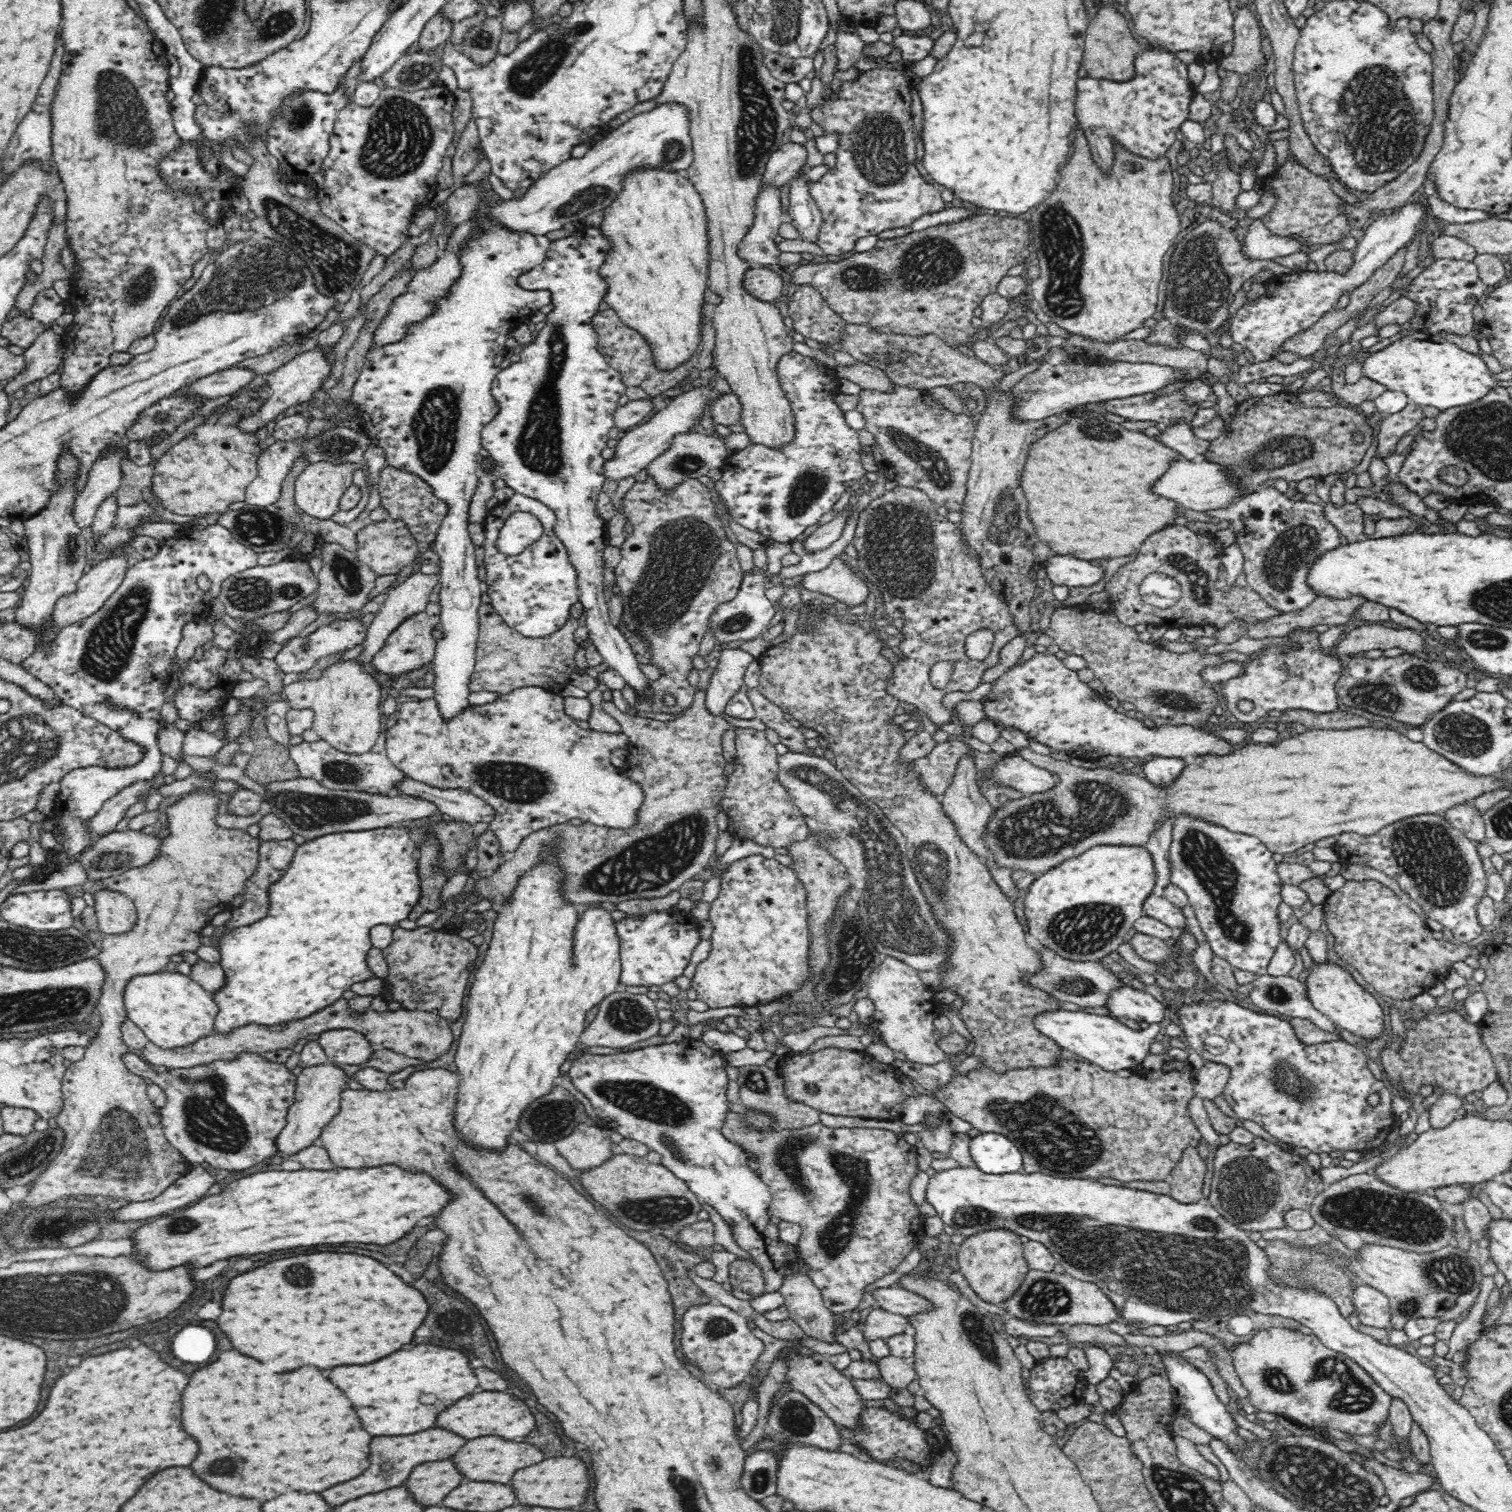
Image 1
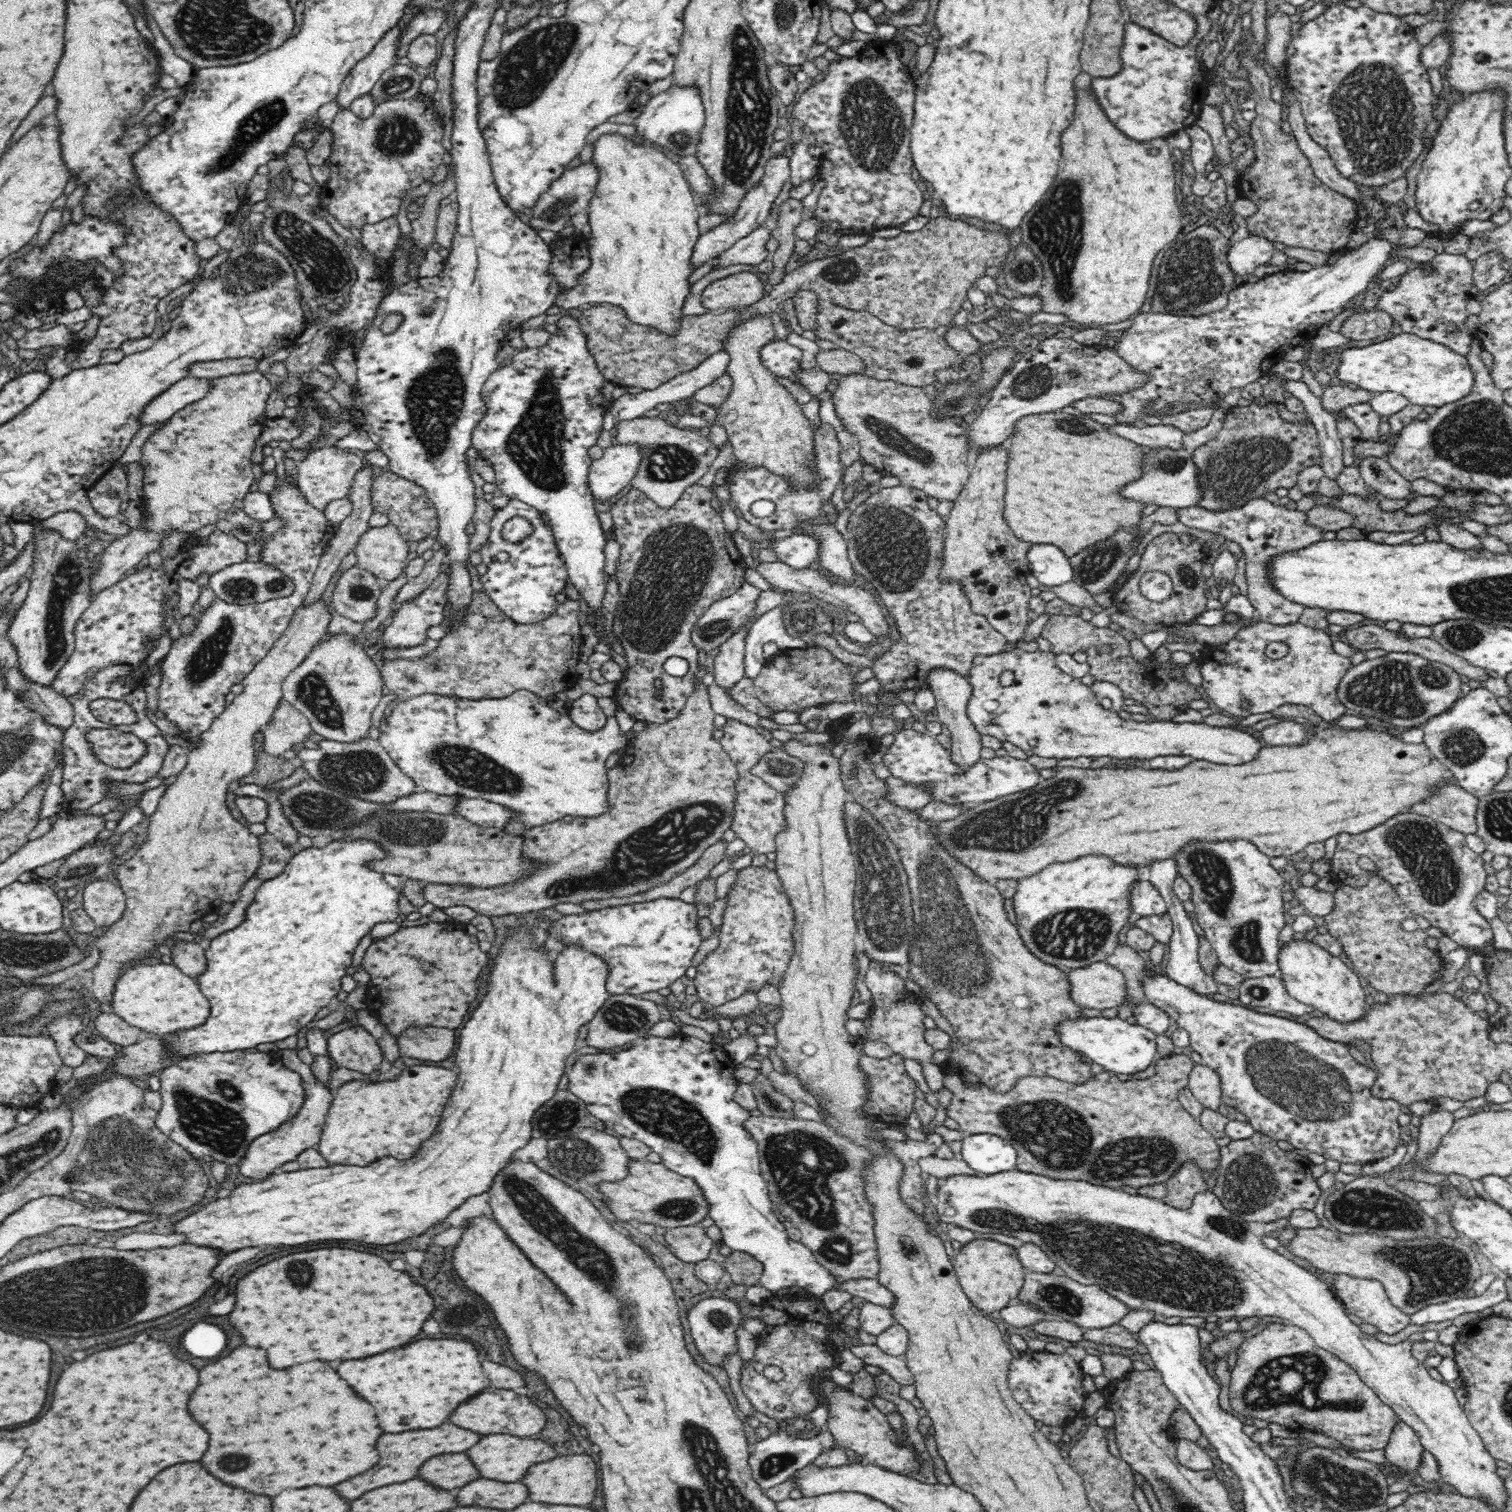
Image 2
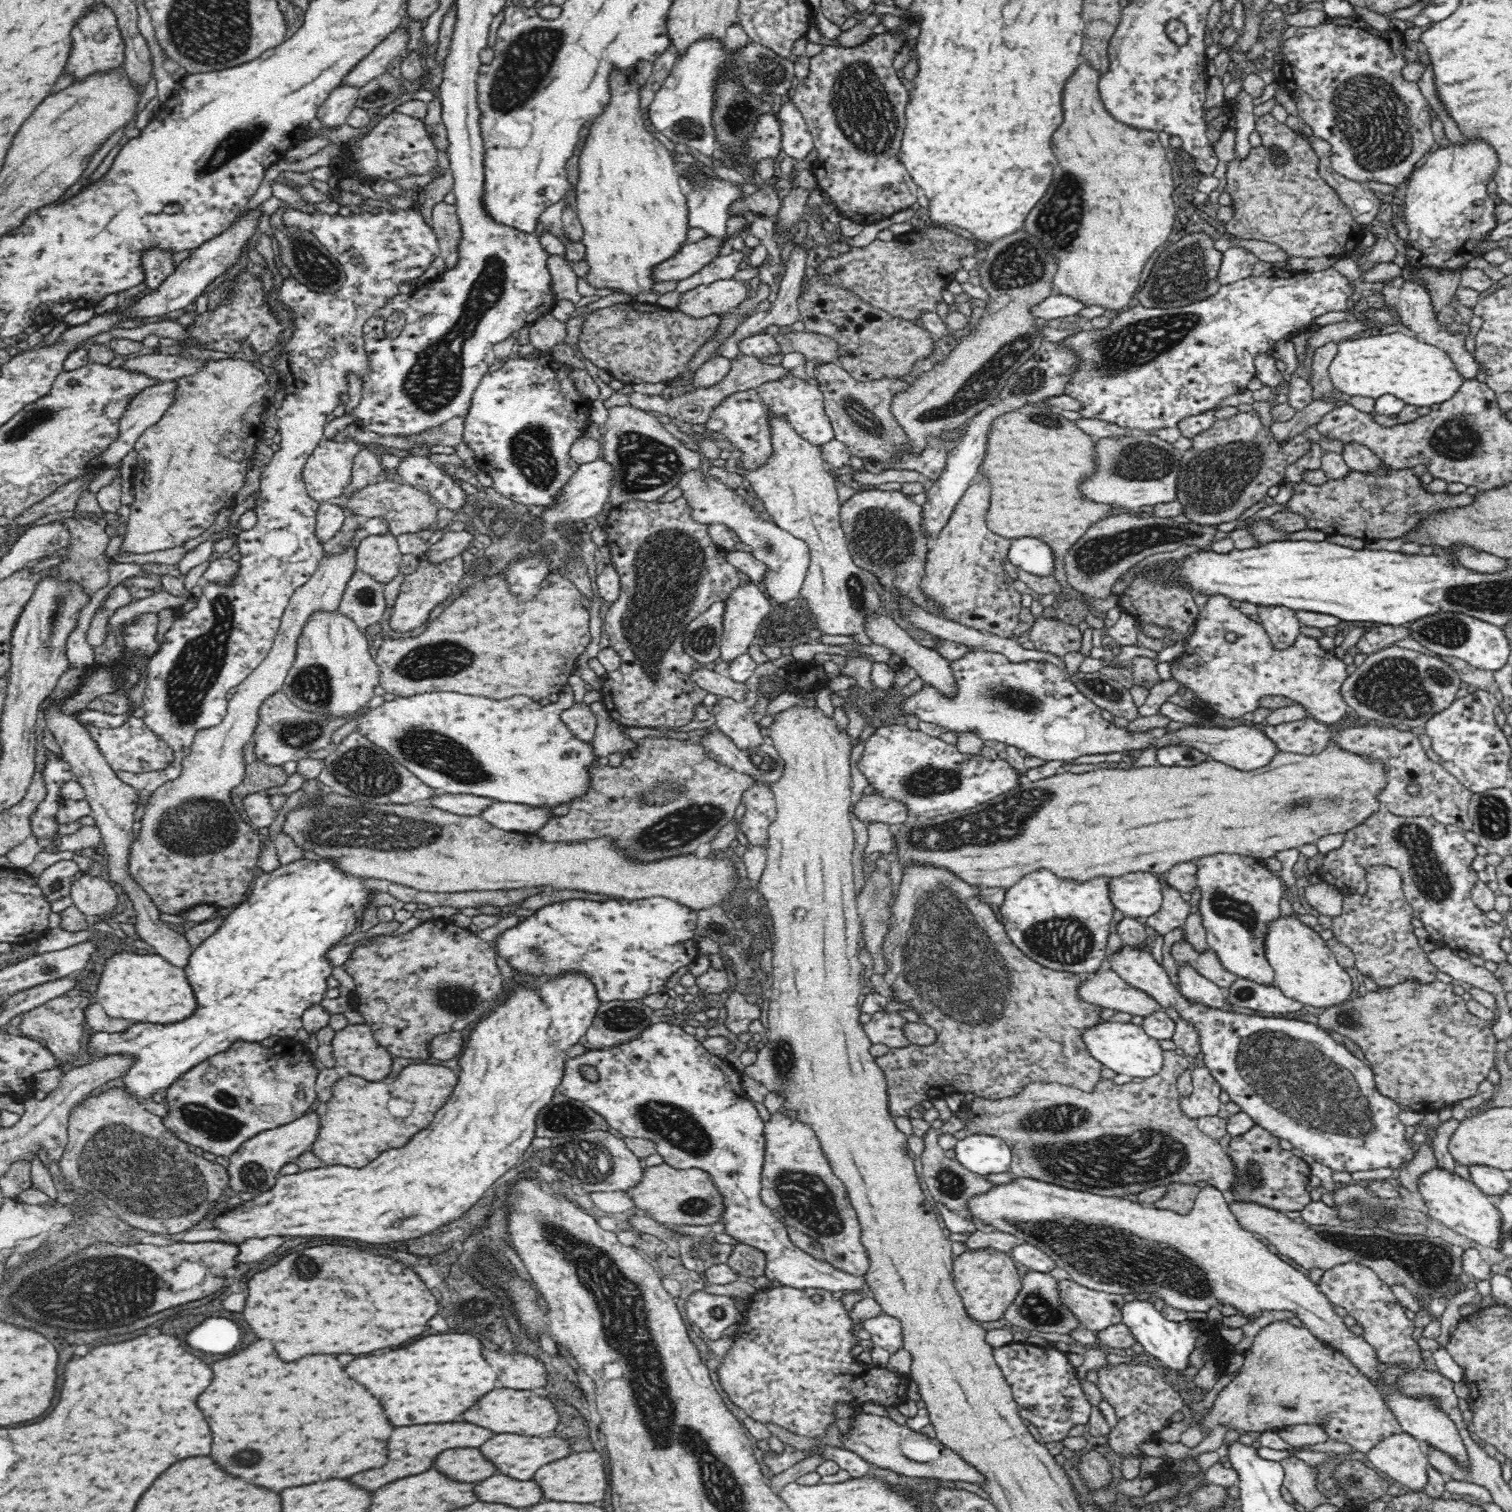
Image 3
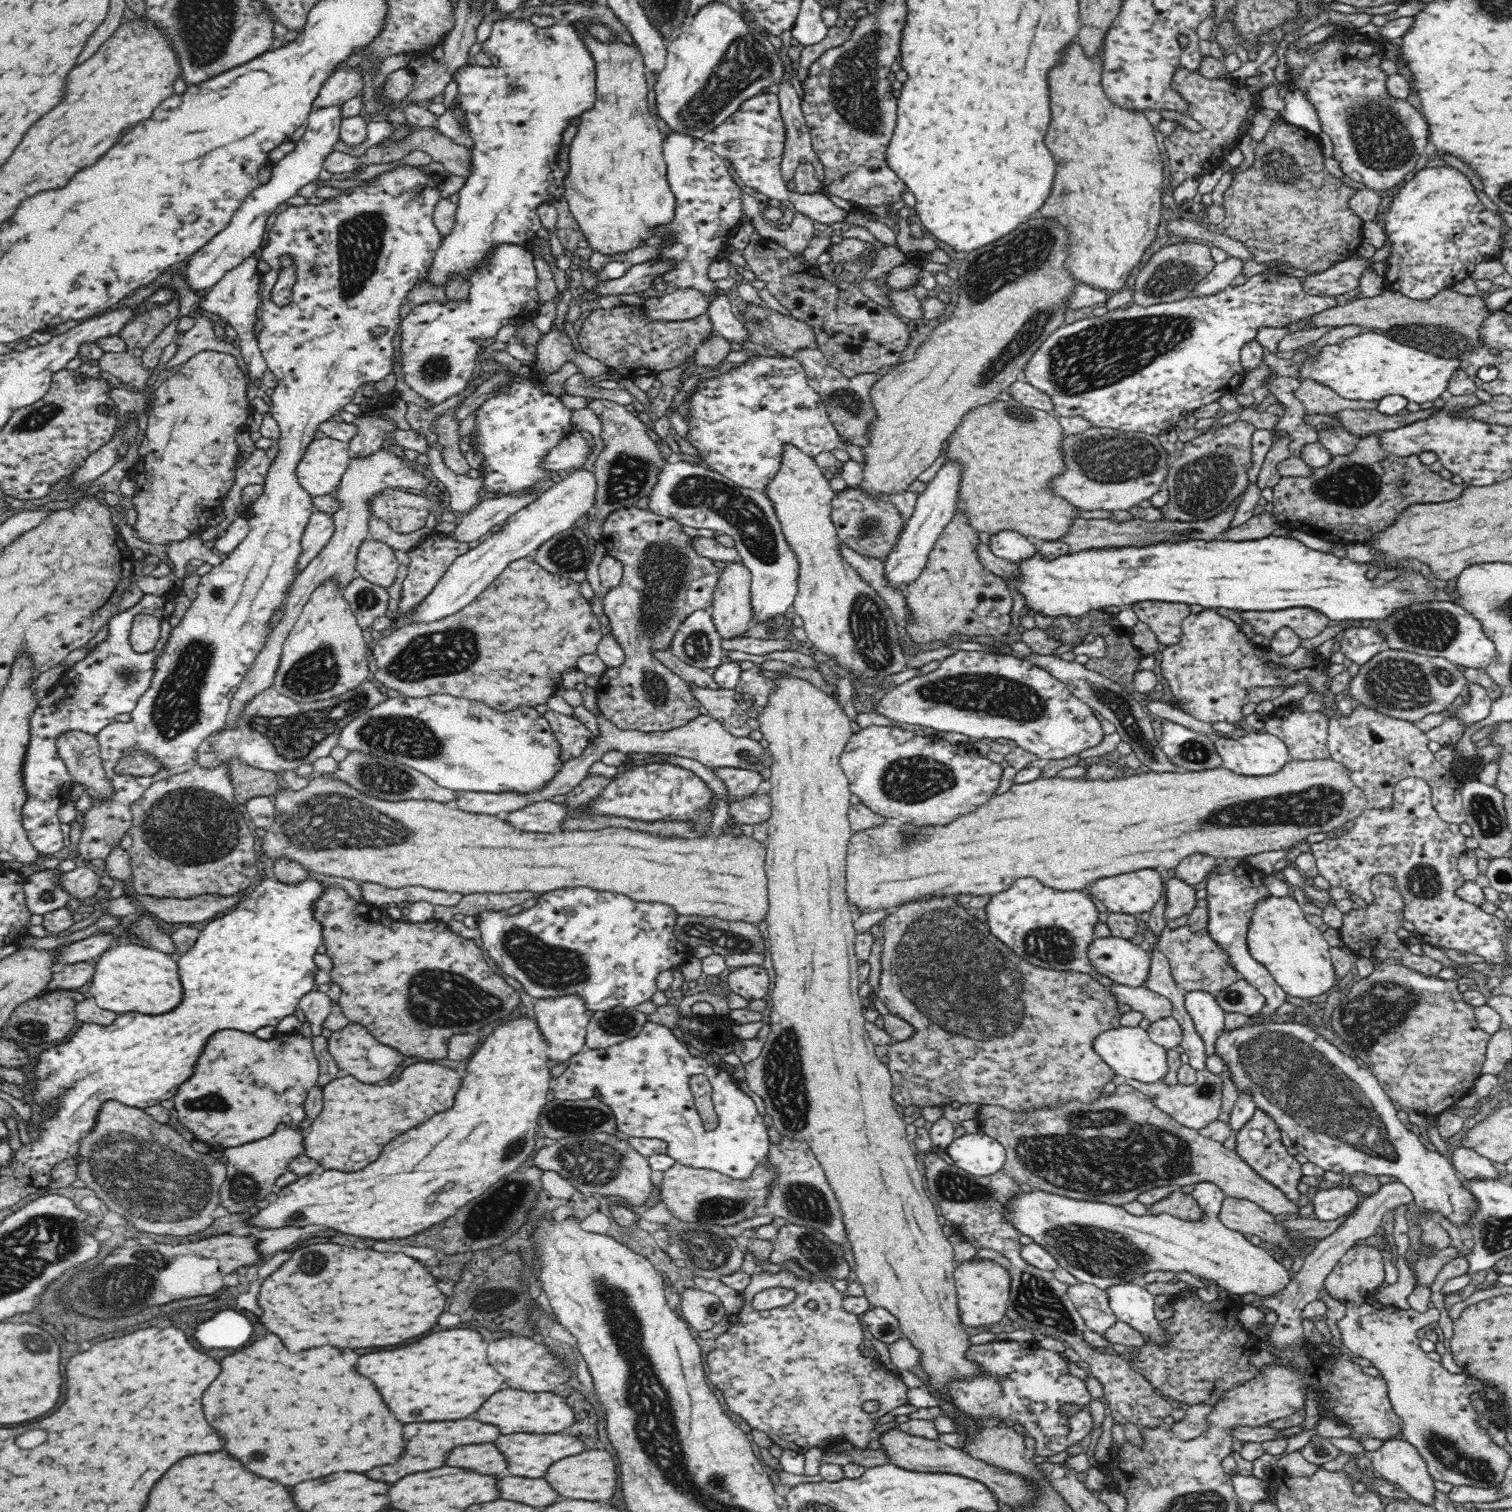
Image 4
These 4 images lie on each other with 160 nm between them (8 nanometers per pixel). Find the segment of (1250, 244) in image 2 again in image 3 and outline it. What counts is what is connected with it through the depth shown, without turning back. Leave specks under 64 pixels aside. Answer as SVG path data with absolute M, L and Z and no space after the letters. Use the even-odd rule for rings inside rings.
M1230 248L1223 254L1221 268L1218 270L1216 280L1220 285L1226 286L1252 276L1257 257L1244 248Z

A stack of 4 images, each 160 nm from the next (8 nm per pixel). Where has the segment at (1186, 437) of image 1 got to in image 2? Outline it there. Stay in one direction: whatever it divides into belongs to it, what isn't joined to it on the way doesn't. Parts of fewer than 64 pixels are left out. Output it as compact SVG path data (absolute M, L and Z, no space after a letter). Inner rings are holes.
M1102 424L1110 433L1114 433L1127 441L1135 442L1144 448L1182 449L1184 433L1172 425L1136 425L1136 424Z

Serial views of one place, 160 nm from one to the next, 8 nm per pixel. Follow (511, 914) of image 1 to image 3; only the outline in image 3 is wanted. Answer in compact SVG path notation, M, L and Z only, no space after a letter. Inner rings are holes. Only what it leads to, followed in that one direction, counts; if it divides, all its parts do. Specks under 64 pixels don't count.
M566 973L560 975L541 984L537 991L524 988L516 988L508 1000L504 1004L497 1007L494 1013L480 1022L477 1022L473 1031L470 1033L468 1044L464 1047L462 1055L459 1059L458 1075L459 1079L454 1089L454 1094L448 1098L448 1102L436 1112L434 1116L434 1124L430 1124L426 1130L418 1132L414 1136L414 1140L410 1140L410 1144L402 1146L402 1148L390 1148L386 1152L382 1152L382 1156L378 1156L378 1160L370 1162L364 1168L346 1168L346 1166L324 1166L322 1168L313 1168L310 1170L300 1171L295 1174L281 1176L277 1178L276 1184L268 1192L262 1192L260 1196L256 1196L250 1202L243 1202L240 1206L218 1219L214 1219L215 1227L222 1230L219 1236L222 1242L232 1242L232 1244L240 1244L248 1238L266 1238L266 1236L334 1236L334 1238L348 1238L348 1240L362 1240L362 1242L370 1242L370 1244L388 1244L388 1242L400 1242L400 1240L410 1240L410 1238L418 1238L422 1234L428 1234L436 1228L441 1228L449 1222L460 1219L468 1210L472 1208L478 1201L484 1197L486 1192L500 1176L504 1176L508 1170L519 1165L521 1158L529 1150L530 1145L535 1137L535 1120L541 1108L544 1108L555 1095L558 1084L562 1082L564 1076L564 1056L565 1049L574 1048L575 1044L582 1036L585 1036L588 1028L592 1024L598 1007L601 1005L596 997L596 989L587 980L584 975L578 973Z

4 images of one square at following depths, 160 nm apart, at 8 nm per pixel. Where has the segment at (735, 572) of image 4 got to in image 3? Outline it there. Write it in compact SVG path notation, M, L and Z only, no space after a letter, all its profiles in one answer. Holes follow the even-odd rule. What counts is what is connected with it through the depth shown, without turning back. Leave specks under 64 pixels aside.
M751 579L732 590L731 594L724 600L724 616L722 616L722 636L720 640L721 658L724 662L730 663L737 656L747 654L748 647L753 644L759 624L773 608L773 605L759 584Z

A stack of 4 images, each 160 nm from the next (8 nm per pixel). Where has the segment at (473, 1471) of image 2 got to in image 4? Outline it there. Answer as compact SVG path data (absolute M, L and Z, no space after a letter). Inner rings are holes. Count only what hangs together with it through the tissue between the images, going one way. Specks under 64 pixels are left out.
M470 1444L466 1448L454 1448L450 1452L448 1466L458 1466L466 1470L476 1470L476 1472L490 1472L490 1474L500 1474L502 1470L508 1468L506 1456L498 1452L494 1444Z

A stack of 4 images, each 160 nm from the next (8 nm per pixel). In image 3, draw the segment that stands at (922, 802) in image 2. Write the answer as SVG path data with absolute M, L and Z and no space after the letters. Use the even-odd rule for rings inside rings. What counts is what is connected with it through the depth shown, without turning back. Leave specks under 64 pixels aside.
M867 795L854 803L852 814L868 826L872 823L888 825L902 824L908 820L908 809L904 803L884 799L880 795Z

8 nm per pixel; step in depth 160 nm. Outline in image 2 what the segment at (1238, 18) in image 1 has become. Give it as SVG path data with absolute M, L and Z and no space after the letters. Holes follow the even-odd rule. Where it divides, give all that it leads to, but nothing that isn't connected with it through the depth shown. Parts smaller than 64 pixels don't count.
M1259 54L1242 55L1240 62L1247 68L1253 93L1251 99L1256 103L1256 117L1251 122L1251 136L1255 141L1254 162L1240 171L1236 180L1236 188L1240 198L1247 198L1254 202L1257 211L1244 218L1249 236L1260 236L1286 247L1302 248L1308 251L1322 252L1330 255L1333 252L1346 249L1351 234L1357 227L1357 206L1352 199L1328 188L1313 173L1311 164L1306 155L1299 148L1298 140L1292 134L1282 131L1282 108L1270 97L1270 79L1266 71L1260 67L1262 57Z

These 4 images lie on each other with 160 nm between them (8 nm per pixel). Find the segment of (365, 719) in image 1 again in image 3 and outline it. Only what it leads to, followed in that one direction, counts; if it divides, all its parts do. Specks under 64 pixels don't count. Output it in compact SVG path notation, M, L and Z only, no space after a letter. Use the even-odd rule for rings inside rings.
M320 608L312 612L297 638L294 664L287 672L282 692L307 712L350 717L363 708L374 696L374 687L379 686L380 669L368 651L369 637L360 629L339 610L330 612Z

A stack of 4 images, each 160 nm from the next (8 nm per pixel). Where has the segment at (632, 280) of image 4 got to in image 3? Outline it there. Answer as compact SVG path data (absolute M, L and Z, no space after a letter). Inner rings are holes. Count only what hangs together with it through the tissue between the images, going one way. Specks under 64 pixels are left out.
M704 236L699 242L686 244L674 256L653 267L653 280L659 285L675 283L693 276L719 256L721 241Z

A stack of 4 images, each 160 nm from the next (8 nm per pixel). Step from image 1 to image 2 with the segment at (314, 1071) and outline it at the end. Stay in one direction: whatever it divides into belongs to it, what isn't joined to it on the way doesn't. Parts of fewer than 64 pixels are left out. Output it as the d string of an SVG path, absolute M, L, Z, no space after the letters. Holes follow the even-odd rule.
M279 1049L277 1056L287 1067L297 1072L304 1080L305 1101L296 1116L281 1124L276 1130L257 1136L250 1142L239 1163L239 1172L246 1178L248 1183L260 1182L260 1180L264 1180L274 1174L274 1172L279 1172L280 1166L286 1164L286 1162L292 1162L301 1152L304 1152L307 1148L314 1147L314 1144L320 1142L328 1108L330 1108L334 1093L314 1079L310 1065L298 1059L296 1052L297 1049Z

